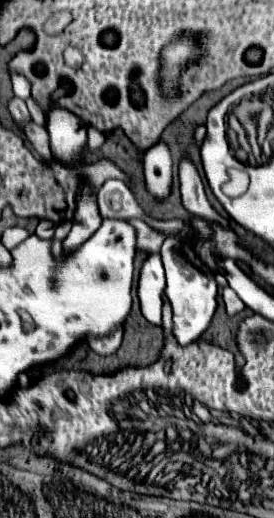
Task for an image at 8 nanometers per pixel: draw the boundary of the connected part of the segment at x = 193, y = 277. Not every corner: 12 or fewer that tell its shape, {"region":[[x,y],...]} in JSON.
{"region":[[177,239],[161,247],[173,335],[189,345],[217,307],[215,277]]}

